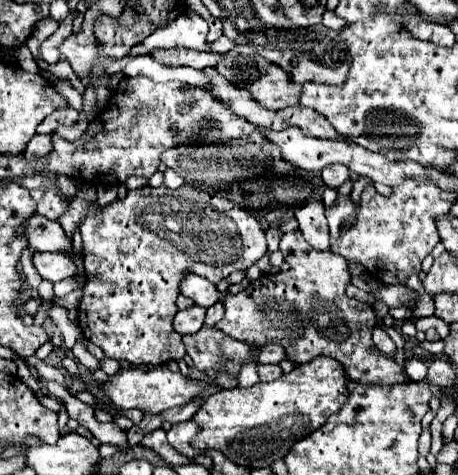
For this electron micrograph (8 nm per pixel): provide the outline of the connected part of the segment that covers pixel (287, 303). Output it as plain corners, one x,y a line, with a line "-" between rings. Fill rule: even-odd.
299,230
281,238
279,250
289,264
289,270
277,274
265,274
251,282
245,290
221,298
225,316
217,322
217,328
235,340
249,344
283,344
287,348
287,360
293,364
305,364
315,356
337,358
351,380
361,384
405,384
413,382
405,370
379,352
373,352
371,340
373,322
377,322
371,306
353,300
345,294
351,282
347,260
343,256
313,250

